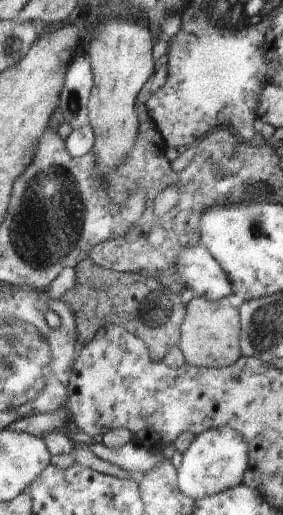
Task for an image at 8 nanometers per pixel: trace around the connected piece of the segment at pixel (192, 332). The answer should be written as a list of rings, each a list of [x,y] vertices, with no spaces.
[[[194,297],[188,303],[187,317],[182,325],[183,339],[180,351],[187,364],[205,368],[225,368],[240,357],[238,333],[240,333],[239,309],[230,305],[230,300],[210,301],[205,297]]]

